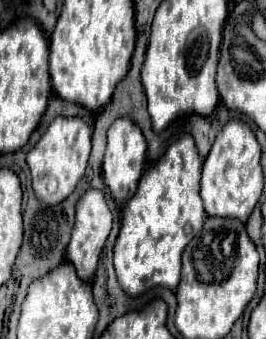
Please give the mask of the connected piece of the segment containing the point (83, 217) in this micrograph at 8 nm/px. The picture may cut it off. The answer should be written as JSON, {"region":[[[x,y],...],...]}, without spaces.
{"region":[[[88,190],[76,204],[76,222],[72,228],[72,240],[66,250],[66,258],[76,268],[76,274],[80,280],[92,280],[100,252],[108,240],[110,230],[112,230],[112,212],[106,206],[104,194],[100,190]]]}

